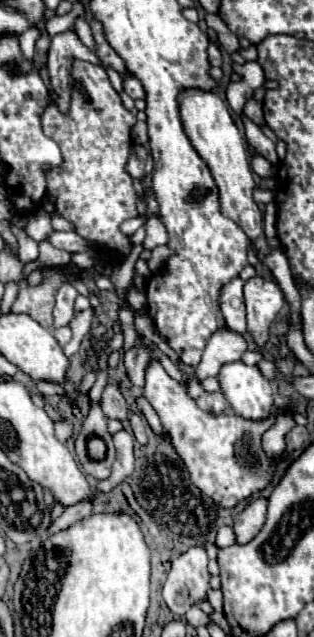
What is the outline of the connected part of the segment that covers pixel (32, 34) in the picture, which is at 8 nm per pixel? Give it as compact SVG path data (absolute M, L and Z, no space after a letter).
M34 27L29 28L23 34L20 35L20 46L23 52L23 56L25 56L25 58L33 58L35 54L34 47L39 37L40 32Z

